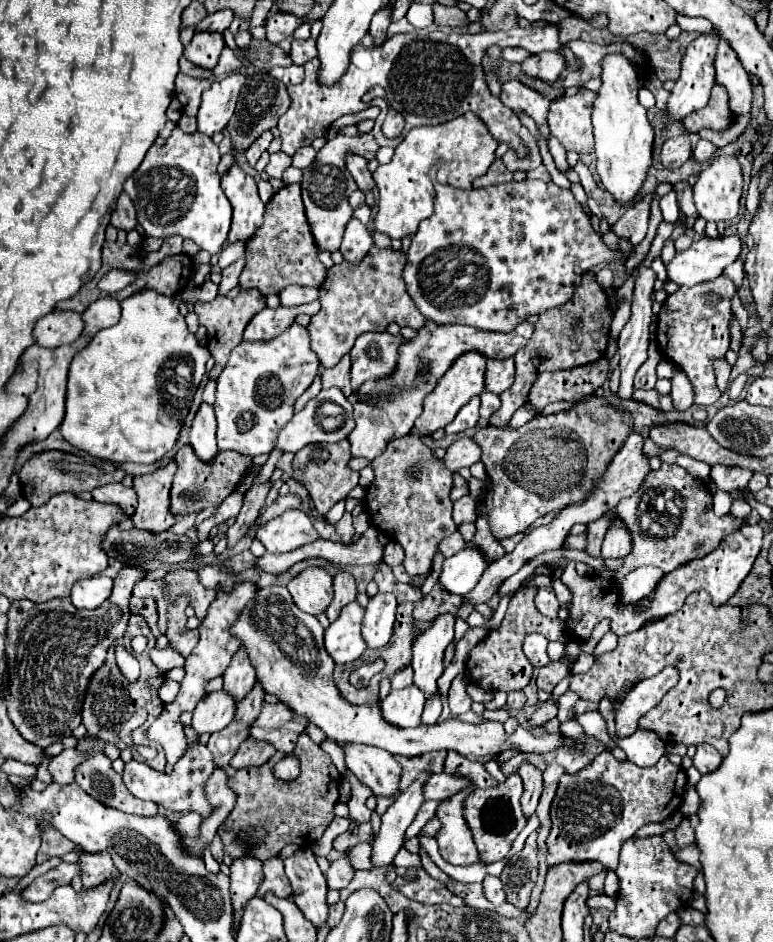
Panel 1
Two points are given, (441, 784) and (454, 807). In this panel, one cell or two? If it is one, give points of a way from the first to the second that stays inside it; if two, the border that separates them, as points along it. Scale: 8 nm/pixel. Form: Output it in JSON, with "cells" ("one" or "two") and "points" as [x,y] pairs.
{"cells":"two","points":[[439,802],[447,800],[448,797],[455,796],[464,787],[467,787],[464,780],[454,776]]}

